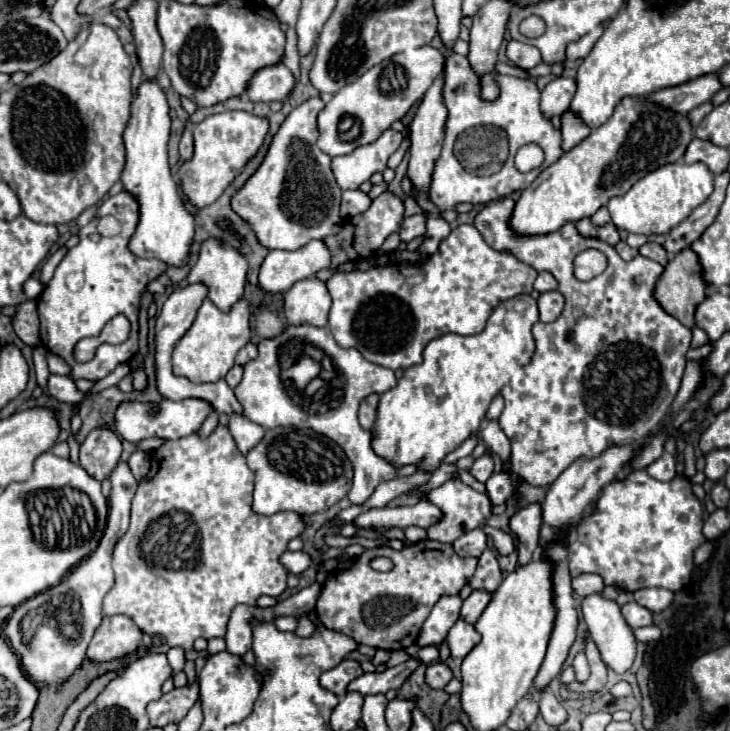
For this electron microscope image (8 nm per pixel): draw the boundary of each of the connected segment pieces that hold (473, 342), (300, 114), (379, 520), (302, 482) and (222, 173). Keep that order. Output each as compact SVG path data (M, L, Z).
M516 296L502 302L486 322L486 328L474 336L444 334L432 340L424 350L424 360L404 372L398 384L380 396L376 420L372 428L374 452L396 468L414 464L420 472L434 472L440 468L446 454L456 450L468 436L480 430L480 422L496 394L510 382L512 374L526 366L534 354L532 326L538 322L538 306L532 296Z
M318 96L294 108L274 134L258 170L230 198L232 210L268 250L296 250L310 240L322 240L340 230L342 220L338 210L342 190L332 176L330 156L324 156L316 146L316 116L322 108L324 102Z
M420 500L414 506L384 506L384 508L370 508L362 512L356 520L354 526L358 530L380 530L380 528L408 528L408 526L422 526L428 528L440 520L440 510L428 502Z
M272 428L246 454L248 468L256 474L252 510L256 514L276 514L292 510L300 516L310 516L328 510L348 494L352 486L352 464L344 450L324 434L308 428Z
M222 112L208 116L194 126L194 156L182 162L178 170L178 180L186 200L204 208L220 198L224 188L242 172L246 162L258 152L268 132L268 120L252 116L248 112Z

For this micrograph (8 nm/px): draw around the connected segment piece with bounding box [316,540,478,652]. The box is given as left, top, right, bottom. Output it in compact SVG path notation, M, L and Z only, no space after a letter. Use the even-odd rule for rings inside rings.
M422 540L402 550L392 550L390 546L374 548L356 558L356 564L350 570L332 574L326 580L316 612L324 628L342 632L358 644L390 652L404 650L416 642L418 632L436 600L444 594L458 594L470 580L476 562L476 558L456 556L450 544L434 540ZM374 556L390 558L394 562L394 570L374 572L374 568L370 568L370 560L374 560Z

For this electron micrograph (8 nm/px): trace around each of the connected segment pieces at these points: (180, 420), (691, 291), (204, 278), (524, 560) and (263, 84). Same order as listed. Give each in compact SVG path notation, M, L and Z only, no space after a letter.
M162 400L158 404L158 412L154 414L152 404L150 402L122 402L116 412L114 412L114 432L126 440L126 442L140 442L146 438L164 438L164 440L178 440L182 436L188 436L196 430L200 430L202 422L206 420L206 416L212 412L212 408L208 408L208 404L204 404L204 400L182 400L182 402L174 402L174 400Z
M684 248L666 264L662 276L656 280L654 300L664 308L664 312L668 312L676 320L680 320L686 328L694 328L694 308L696 308L696 304L700 304L700 300L704 300L706 290L708 290L708 286L700 276L698 256L690 248Z
M206 238L200 244L198 262L190 270L190 274L184 278L184 284L204 284L208 288L208 298L220 310L228 310L244 294L246 272L248 272L248 260L236 248L232 248L230 244L226 244L220 238Z
M528 504L510 518L510 528L518 536L518 566L528 564L540 546L540 504Z
M284 64L260 68L248 82L246 96L252 102L274 102L286 100L294 90L294 76Z

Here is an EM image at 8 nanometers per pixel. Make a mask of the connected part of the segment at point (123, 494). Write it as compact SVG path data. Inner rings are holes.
M120 462L116 466L110 482L112 494L108 524L98 548L90 554L90 558L84 558L58 586L18 604L2 626L2 638L16 652L26 678L34 684L54 686L70 680L70 676L82 666L86 658L86 648L92 640L92 632L100 626L102 600L114 586L114 572L110 566L112 552L120 536L128 530L130 502L136 492L136 478L132 476L126 462Z

